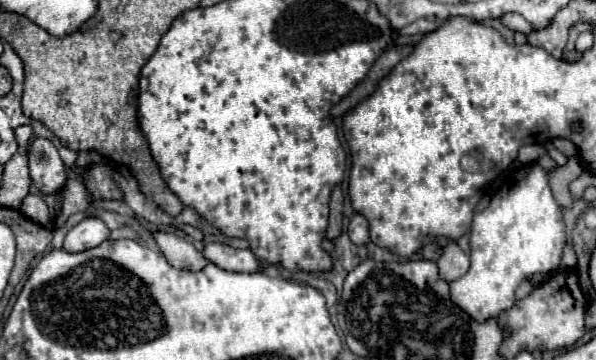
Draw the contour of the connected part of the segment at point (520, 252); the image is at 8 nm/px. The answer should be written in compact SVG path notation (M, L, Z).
M539 163L523 165L511 175L511 181L493 195L489 207L475 213L471 227L471 267L461 279L451 283L451 299L471 319L485 321L489 317L497 317L501 311L513 307L515 289L525 279L537 273L547 273L561 263L563 247L565 247L565 223L563 213L557 207L549 187L549 173Z

